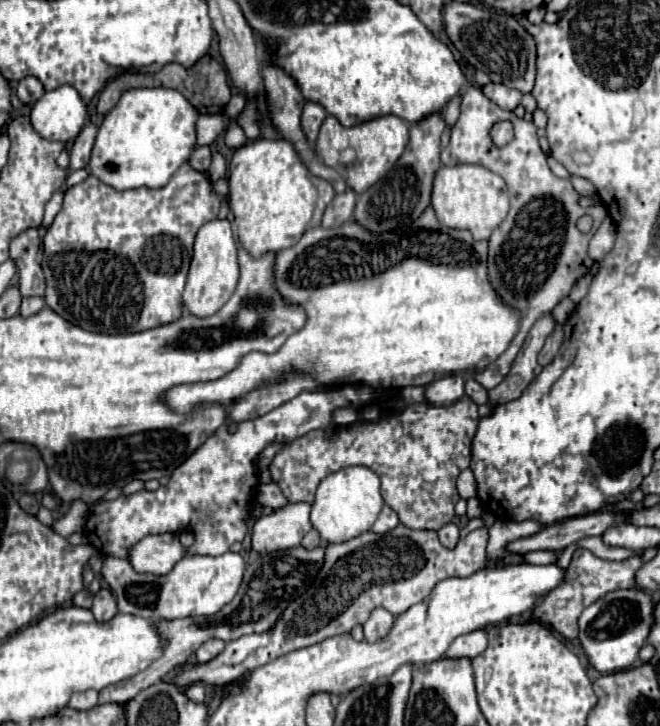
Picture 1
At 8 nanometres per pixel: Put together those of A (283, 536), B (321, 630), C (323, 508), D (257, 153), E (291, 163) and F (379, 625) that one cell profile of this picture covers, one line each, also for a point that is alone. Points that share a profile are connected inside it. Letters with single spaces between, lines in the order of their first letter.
A
B
C
D E
F

